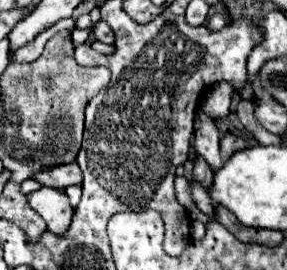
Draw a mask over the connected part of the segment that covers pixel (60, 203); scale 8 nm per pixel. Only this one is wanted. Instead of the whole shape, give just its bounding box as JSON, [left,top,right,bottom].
[27,186,73,234]

